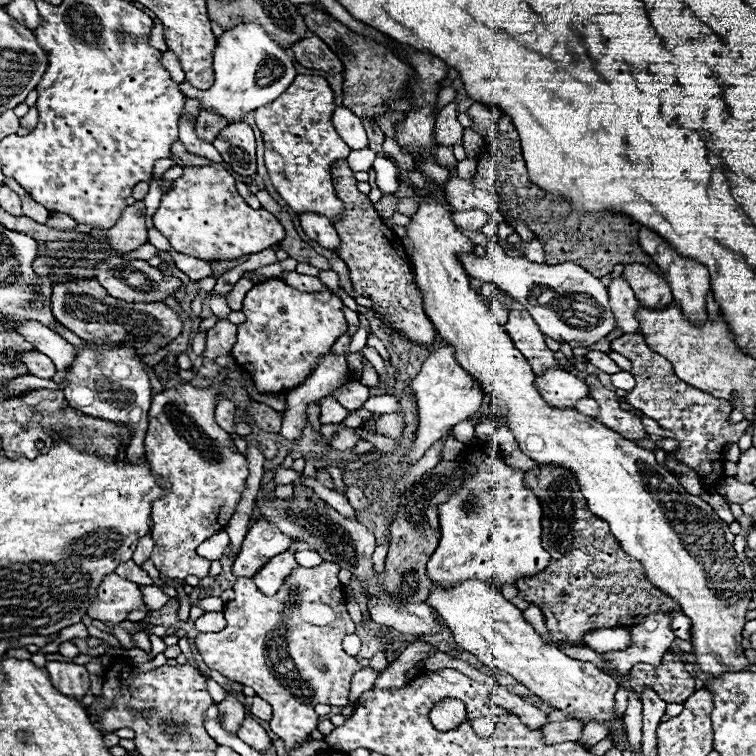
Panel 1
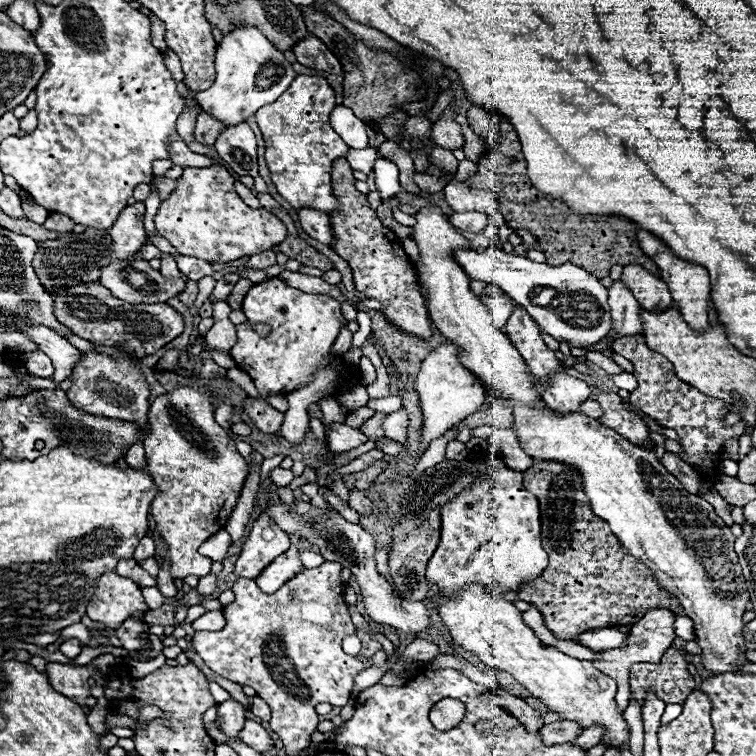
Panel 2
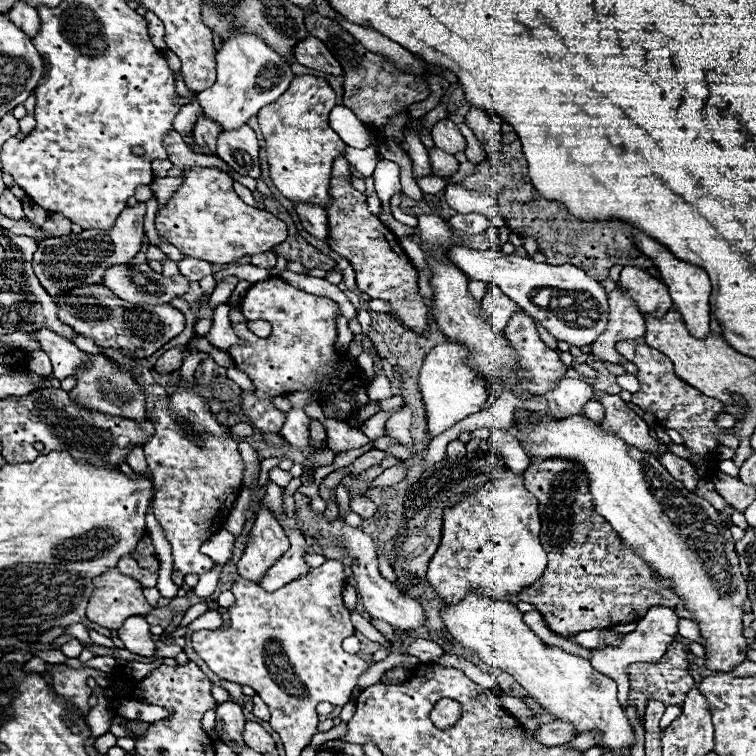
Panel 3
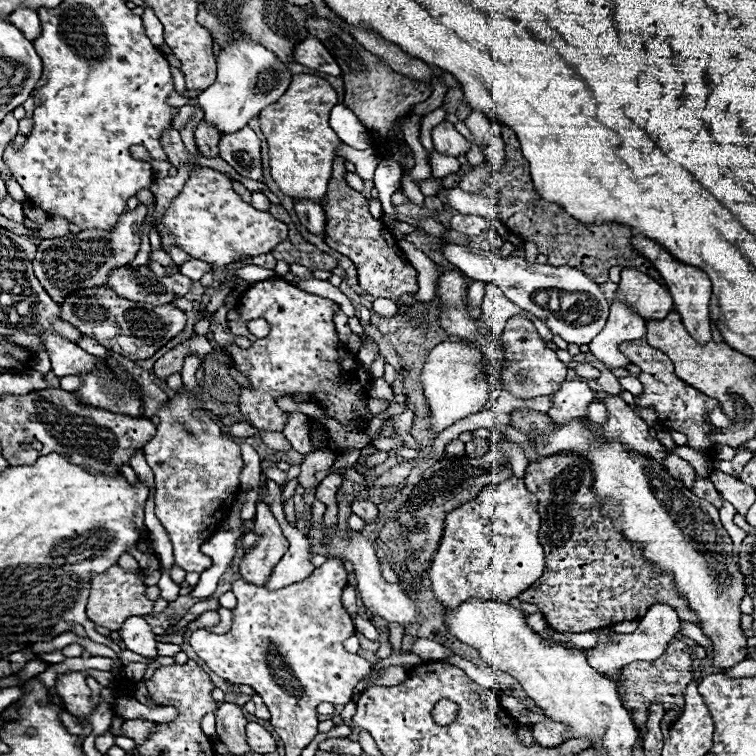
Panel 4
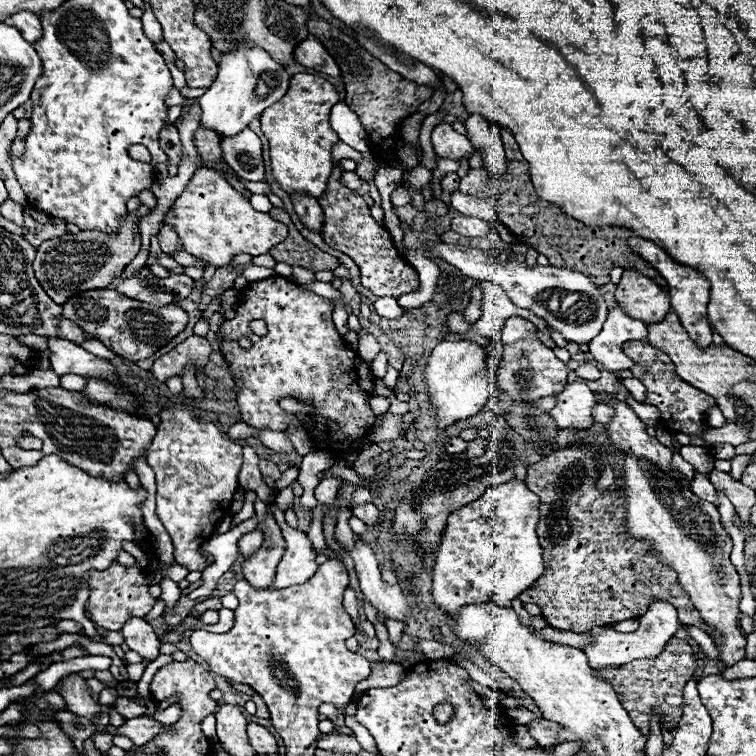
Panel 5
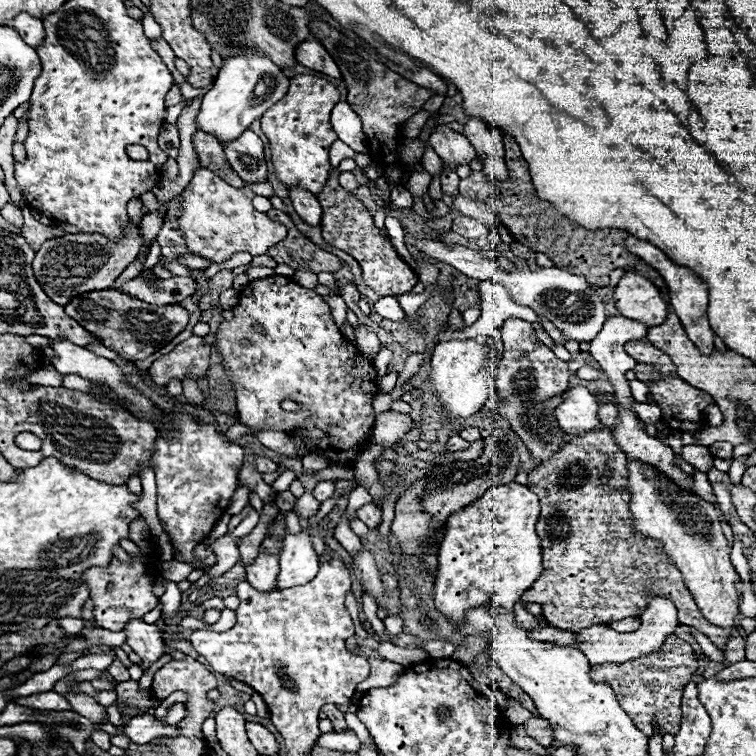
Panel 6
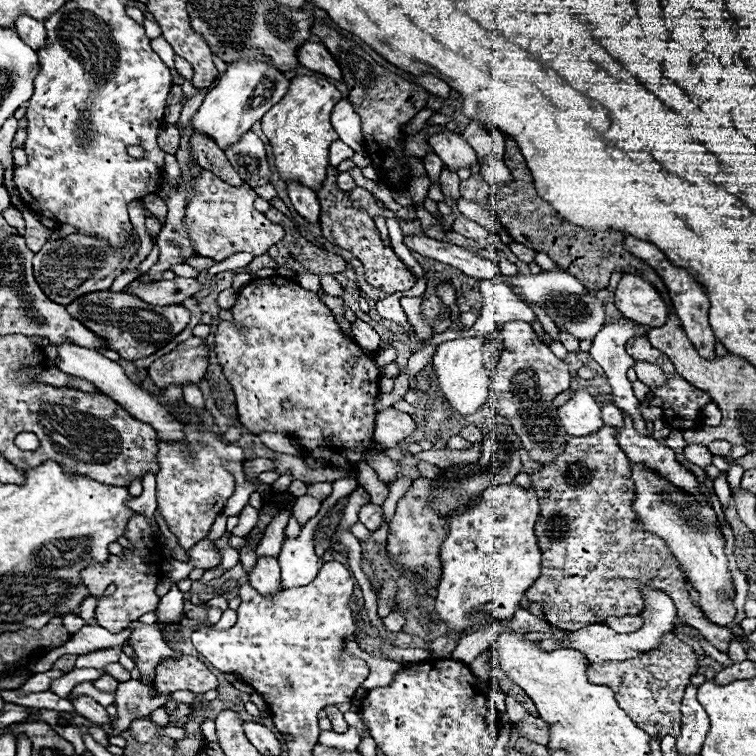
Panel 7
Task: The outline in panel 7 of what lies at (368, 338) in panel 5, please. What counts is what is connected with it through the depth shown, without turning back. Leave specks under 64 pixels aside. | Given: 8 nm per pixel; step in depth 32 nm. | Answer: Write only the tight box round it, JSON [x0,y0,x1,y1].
[352,320,380,354]

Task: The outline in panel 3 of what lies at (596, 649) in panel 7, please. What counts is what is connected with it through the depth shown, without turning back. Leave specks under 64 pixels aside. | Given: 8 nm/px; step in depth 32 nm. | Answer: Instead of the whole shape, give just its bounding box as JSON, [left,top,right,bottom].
[590,608,678,708]

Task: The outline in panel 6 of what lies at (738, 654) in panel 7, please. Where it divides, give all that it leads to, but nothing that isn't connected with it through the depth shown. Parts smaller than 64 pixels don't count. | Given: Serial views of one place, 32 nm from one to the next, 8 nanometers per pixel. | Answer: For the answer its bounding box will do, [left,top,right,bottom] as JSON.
[628,460,746,664]

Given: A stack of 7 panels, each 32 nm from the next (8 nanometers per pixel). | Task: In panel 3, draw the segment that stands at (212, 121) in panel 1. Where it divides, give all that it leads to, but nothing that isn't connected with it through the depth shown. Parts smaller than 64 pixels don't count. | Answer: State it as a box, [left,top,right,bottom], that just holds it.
[194,116,222,154]

